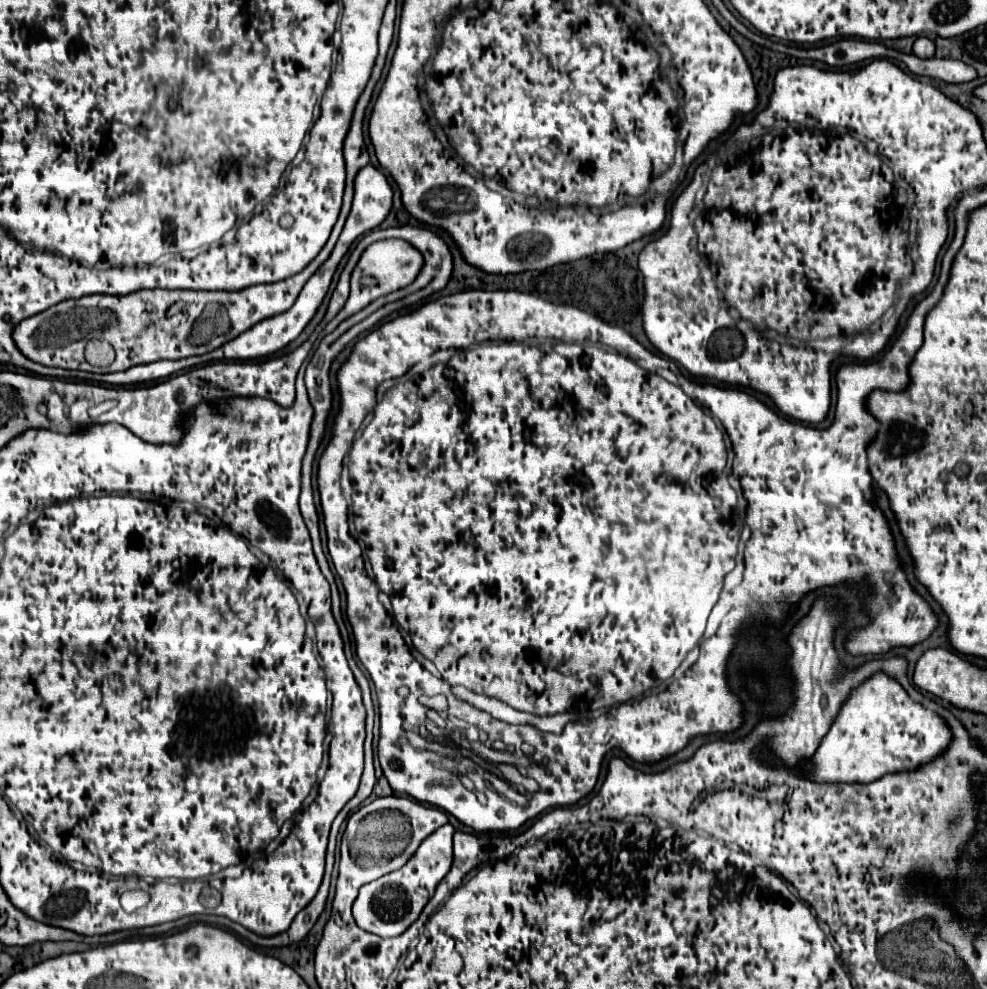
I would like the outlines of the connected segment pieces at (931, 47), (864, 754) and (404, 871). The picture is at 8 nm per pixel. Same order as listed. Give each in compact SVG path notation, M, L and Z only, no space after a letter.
M917 38L913 44L913 54L919 58L931 58L935 54L935 44L929 38Z
M879 672L851 692L837 720L833 722L829 734L823 738L819 750L811 760L803 762L803 768L811 774L811 780L817 782L873 782L883 774L915 770L919 764L939 756L949 746L949 740L951 740L951 732L943 718L935 716L935 712L913 702L893 678Z
M451 824L441 826L439 830L435 830L431 836L423 840L419 850L409 858L409 862L403 868L391 874L385 874L377 878L375 882L365 884L359 890L359 896L353 904L353 918L361 930L371 932L381 938L395 938L403 934L419 918L421 910L435 894L437 884L445 878L445 874L451 868L453 832L455 830Z

